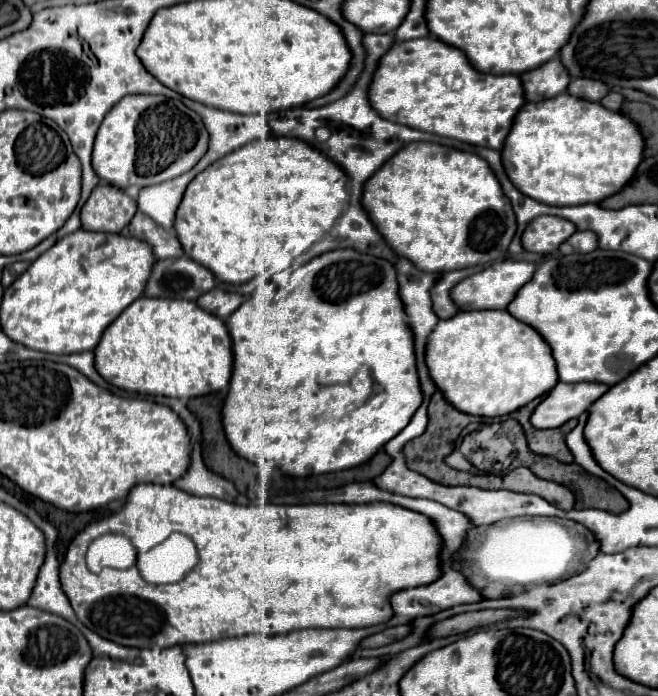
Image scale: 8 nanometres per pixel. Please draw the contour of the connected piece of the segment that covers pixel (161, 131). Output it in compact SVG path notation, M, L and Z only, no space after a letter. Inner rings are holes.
M130 95L114 105L104 117L92 153L96 175L120 189L130 185L148 187L174 179L196 165L206 153L208 133L200 117L176 101L176 109L168 109L164 97Z

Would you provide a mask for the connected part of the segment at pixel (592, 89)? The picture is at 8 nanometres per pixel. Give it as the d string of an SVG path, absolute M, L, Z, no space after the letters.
M572 79L568 89L566 89L572 97L578 99L586 99L586 101L600 101L606 93L608 93L608 85L604 85L602 81L592 81L592 79Z

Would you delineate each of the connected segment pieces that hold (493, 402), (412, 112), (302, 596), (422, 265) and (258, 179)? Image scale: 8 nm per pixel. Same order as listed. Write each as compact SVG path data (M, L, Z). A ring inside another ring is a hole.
M458 311L454 317L438 321L426 343L426 365L444 399L448 399L458 411L478 417L508 415L548 393L558 383L556 363L546 341L532 327L514 319L506 311Z
M436 37L396 41L378 61L368 99L372 109L392 123L490 149L502 149L516 113L526 103L518 75L480 73L460 49Z
M142 483L132 487L132 491L126 497L126 503L120 511L112 513L110 517L102 521L94 521L86 525L70 543L66 557L60 565L60 585L62 591L66 593L76 617L94 633L98 633L104 639L110 639L118 645L124 647L172 647L172 645L186 645L186 643L206 643L206 641L218 641L224 637L238 637L238 635L248 635L248 633L262 633L262 635L280 635L280 633L290 633L296 629L320 629L320 628L339 628L339 627L370 627L384 623L392 617L390 609L390 595L406 589L406 587L418 587L418 585L428 585L440 577L438 569L438 559L436 553L440 553L440 541L436 541L436 529L432 529L432 523L424 517L418 515L410 509L398 509L396 505L234 505L226 503L220 499L210 499L210 497L196 497L186 491L180 491L172 485L154 485L154 483ZM104 533L124 533L132 539L138 551L148 551L152 545L158 545L164 541L170 533L182 533L188 535L200 553L200 559L196 567L178 583L170 585L152 585L146 583L138 569L104 569L102 573L94 575L88 573L84 565L84 553L86 553L86 543L90 543L94 537L104 535Z
M408 143L404 145L400 151L396 151L364 185L364 193L362 193L362 207L366 209L370 221L374 223L374 227L380 231L380 235L384 237L384 241L390 245L390 249L396 255L402 255L406 259L410 259L420 271L432 271L432 273L446 273L452 269L460 269L460 267L470 267L470 265L484 265L490 263L494 259L500 259L506 255L508 245L516 233L516 217L512 213L512 205L508 201L508 197L504 197L500 183L496 181L496 177L492 177L492 169L488 169L488 163L482 157L476 157L476 153L466 153L466 151L458 151L452 147L444 147L438 143Z
M290 137L252 141L220 157L188 183L176 209L174 229L184 253L192 261L212 271L218 281L240 285L256 275L272 277L288 269L300 253L320 241L344 211L346 187L348 177L328 157L318 153L318 149L302 141Z

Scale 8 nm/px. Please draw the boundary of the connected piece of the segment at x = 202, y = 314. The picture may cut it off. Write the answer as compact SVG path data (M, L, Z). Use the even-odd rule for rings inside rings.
M138 297L116 317L116 321L112 321L112 325L106 327L100 343L94 349L94 363L104 381L128 393L164 395L178 399L200 397L218 393L228 387L232 373L232 341L226 333L224 321L200 309L194 301Z

